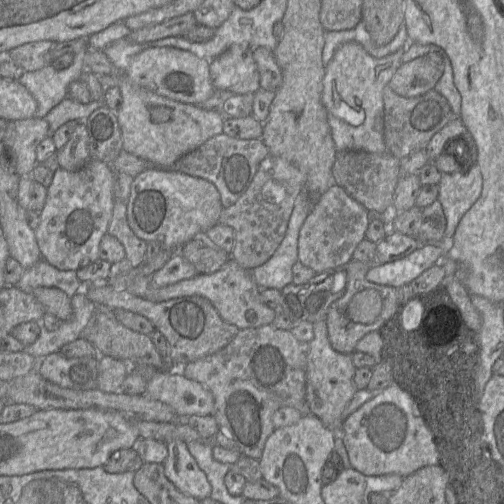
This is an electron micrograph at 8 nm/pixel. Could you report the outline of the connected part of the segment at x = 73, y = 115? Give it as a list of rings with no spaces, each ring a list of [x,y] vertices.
[[[69,97],[64,98],[44,117],[49,125],[49,135],[52,136],[58,128],[71,120],[78,120],[86,124],[92,112],[104,105],[104,99],[92,100],[88,104],[82,104]]]

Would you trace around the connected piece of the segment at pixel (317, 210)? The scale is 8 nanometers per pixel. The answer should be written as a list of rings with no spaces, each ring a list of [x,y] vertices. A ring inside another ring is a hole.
[[[332,185],[313,205],[300,229],[298,261],[311,268],[316,274],[336,267],[345,267],[352,260],[352,254],[357,245],[365,238],[372,216],[342,187]]]

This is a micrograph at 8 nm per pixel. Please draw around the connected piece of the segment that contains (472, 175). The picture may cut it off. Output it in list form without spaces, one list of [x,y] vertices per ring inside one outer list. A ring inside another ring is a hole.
[[[470,164],[462,171],[443,173],[438,187],[437,201],[442,205],[446,218],[443,240],[448,240],[453,238],[461,218],[481,196],[481,170],[477,164]]]

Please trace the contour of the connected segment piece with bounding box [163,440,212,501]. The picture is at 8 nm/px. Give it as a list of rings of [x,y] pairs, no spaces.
[[[173,440],[167,444],[168,455],[163,463],[169,481],[182,493],[201,501],[210,497],[212,487],[206,474],[190,454],[187,444]]]

